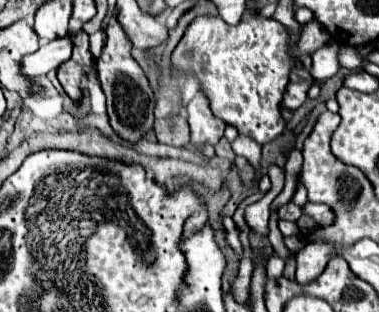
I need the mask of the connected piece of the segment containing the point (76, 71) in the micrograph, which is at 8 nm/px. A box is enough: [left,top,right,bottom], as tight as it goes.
[57,32,93,102]

